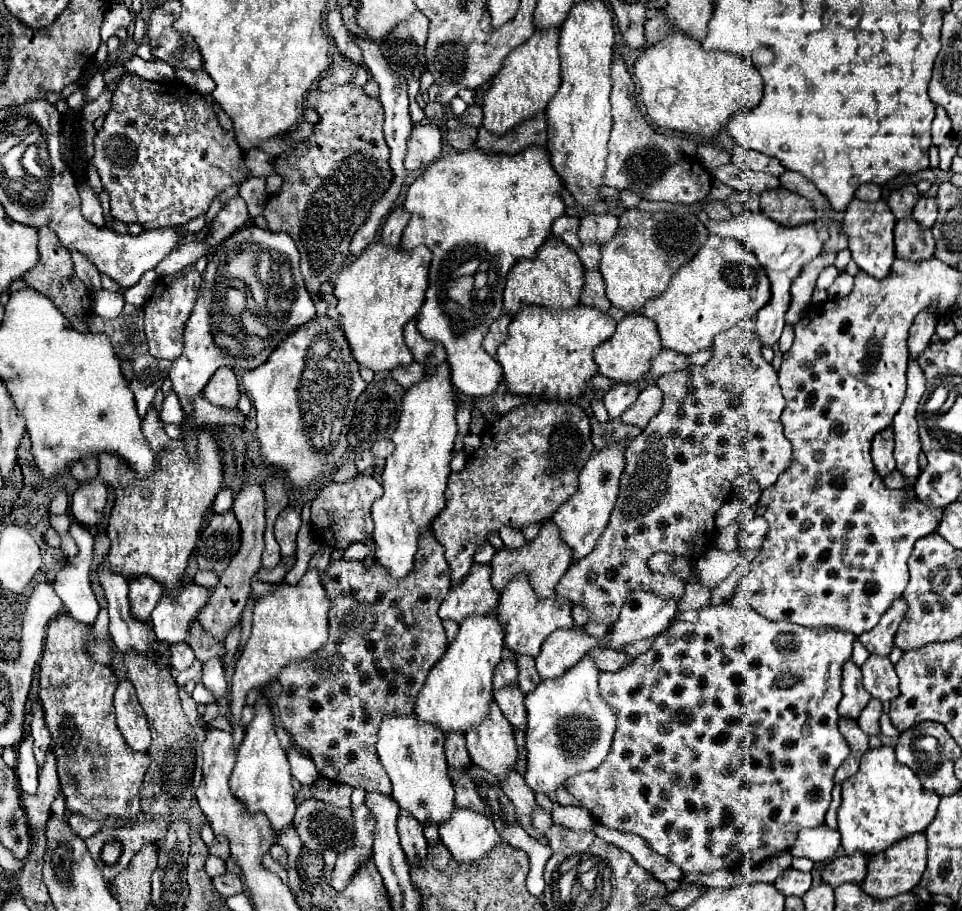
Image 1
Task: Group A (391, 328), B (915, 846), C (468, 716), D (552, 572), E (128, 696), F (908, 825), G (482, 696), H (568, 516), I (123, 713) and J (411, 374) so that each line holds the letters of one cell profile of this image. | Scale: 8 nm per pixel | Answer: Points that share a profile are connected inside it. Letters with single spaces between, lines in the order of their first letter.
A
B
C G
D
E I
F
H
J

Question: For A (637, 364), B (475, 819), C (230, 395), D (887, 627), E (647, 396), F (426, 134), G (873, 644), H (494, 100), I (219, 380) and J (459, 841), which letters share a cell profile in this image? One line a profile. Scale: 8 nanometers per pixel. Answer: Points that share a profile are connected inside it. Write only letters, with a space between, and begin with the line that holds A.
A
B J
C I
D G
E
F
H

